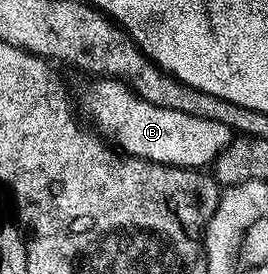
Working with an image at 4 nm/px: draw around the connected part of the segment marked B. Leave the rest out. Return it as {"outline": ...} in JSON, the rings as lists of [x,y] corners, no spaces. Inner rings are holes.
{"outline":[[[99,79],[94,83],[95,89],[87,93],[87,113],[95,120],[94,128],[128,157],[199,171],[210,166],[233,139],[231,129],[223,123],[197,119],[197,115],[185,115],[185,111],[169,111],[169,107],[153,107],[122,82]]]}

